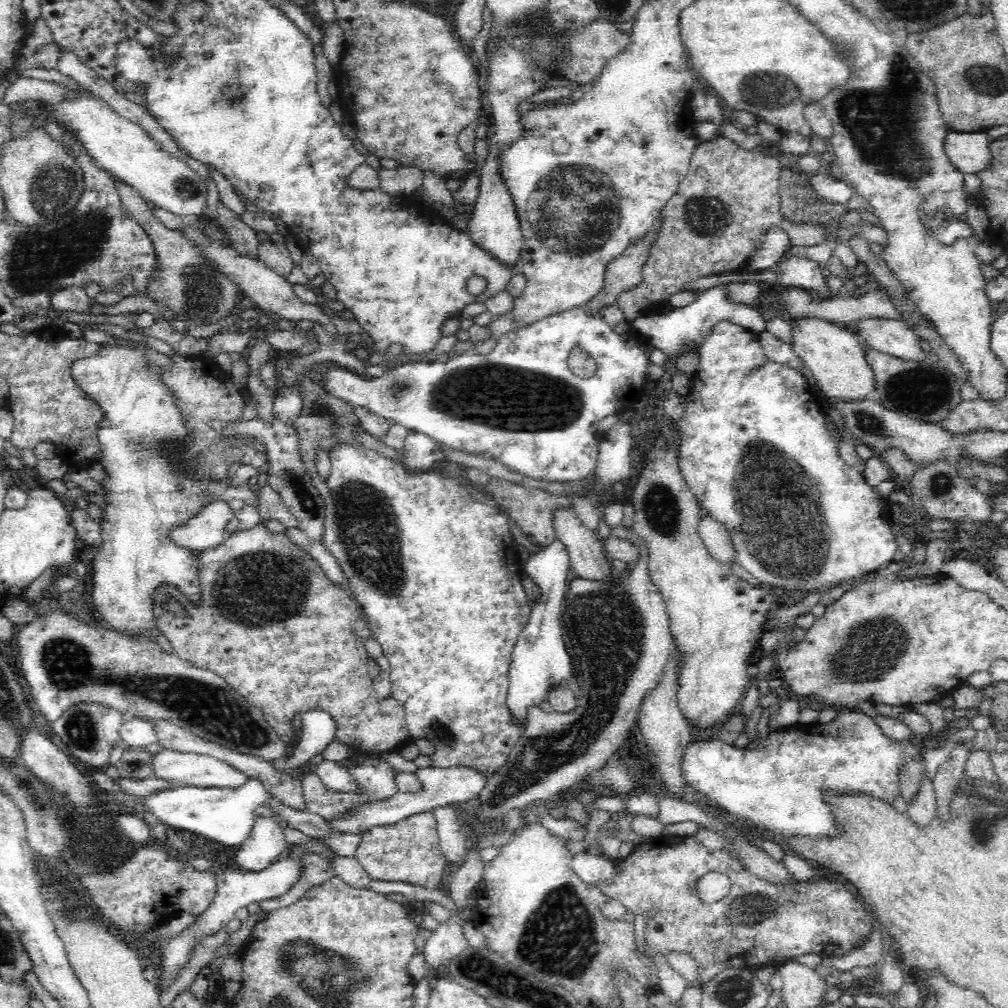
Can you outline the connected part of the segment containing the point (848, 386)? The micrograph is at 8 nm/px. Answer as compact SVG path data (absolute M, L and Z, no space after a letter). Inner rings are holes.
M816 317L794 319L790 326L792 327L792 350L812 372L821 400L835 399L841 404L850 404L850 402L862 402L869 397L875 398L876 377L866 359L865 345L852 329Z

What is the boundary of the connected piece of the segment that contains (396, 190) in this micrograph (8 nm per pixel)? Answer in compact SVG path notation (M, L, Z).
M398 167L394 169L380 168L380 186L377 193L384 195L392 194L414 194L416 195L423 187L423 173L418 168Z

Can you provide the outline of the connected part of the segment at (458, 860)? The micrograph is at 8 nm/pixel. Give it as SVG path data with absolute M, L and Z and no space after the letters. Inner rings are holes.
M449 805L438 806L433 811L442 854L447 860L448 866L453 871L457 871L466 862L470 848L469 838L457 828L453 810L449 808Z

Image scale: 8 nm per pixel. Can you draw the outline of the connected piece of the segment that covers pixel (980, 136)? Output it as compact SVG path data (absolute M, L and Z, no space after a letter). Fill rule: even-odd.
M956 132L946 134L946 155L964 174L977 174L991 166L990 135L984 132Z

